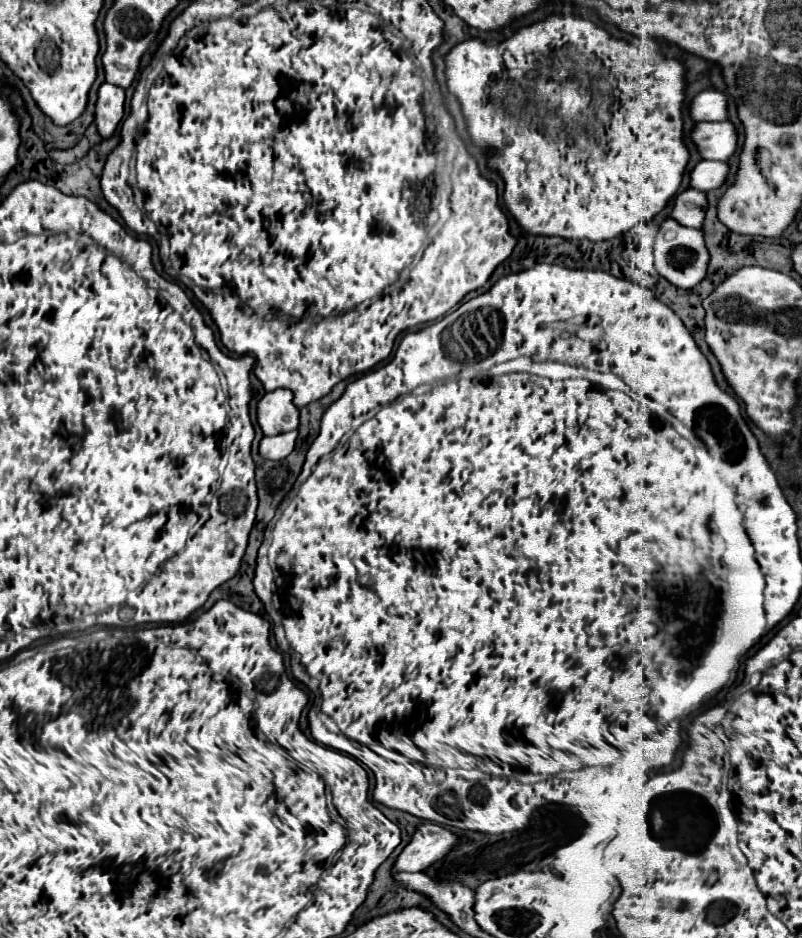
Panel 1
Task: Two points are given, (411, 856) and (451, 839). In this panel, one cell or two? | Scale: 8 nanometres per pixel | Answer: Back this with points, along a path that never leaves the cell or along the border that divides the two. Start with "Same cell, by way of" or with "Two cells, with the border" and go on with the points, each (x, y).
Same cell, by way of (412, 857)

